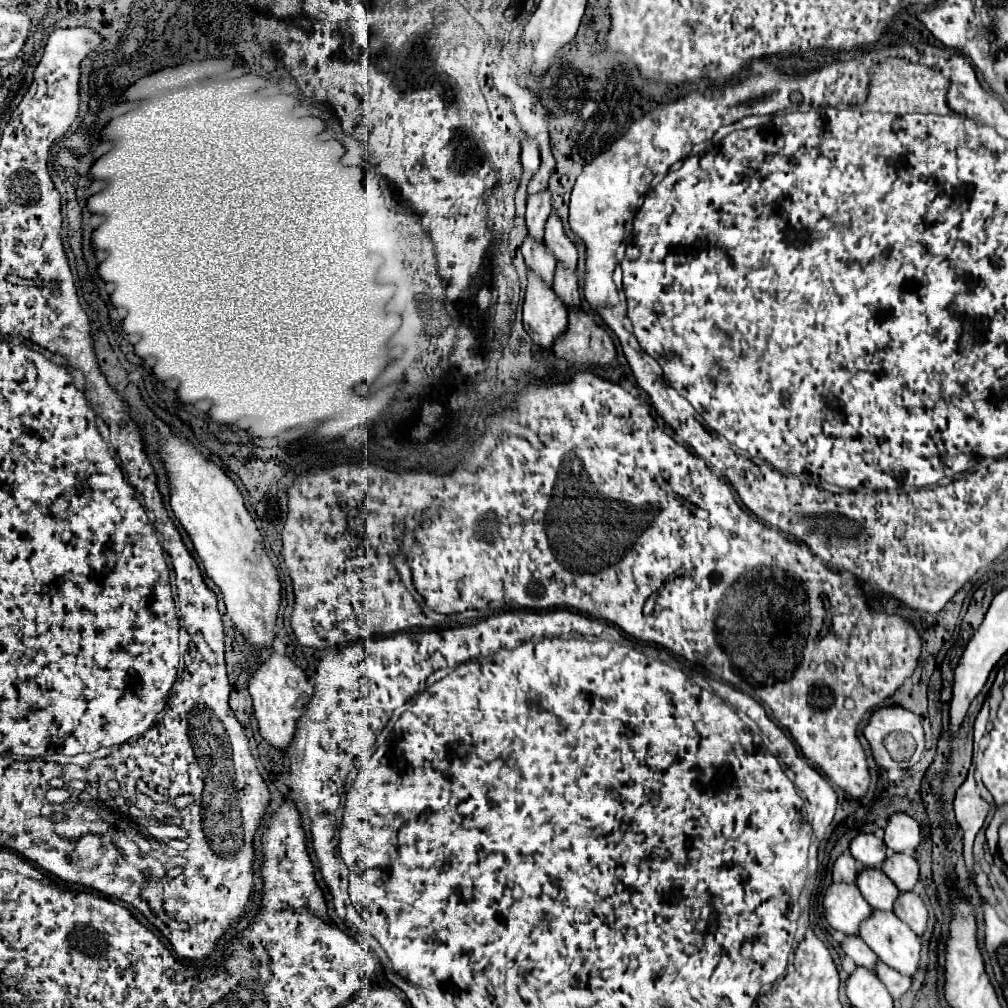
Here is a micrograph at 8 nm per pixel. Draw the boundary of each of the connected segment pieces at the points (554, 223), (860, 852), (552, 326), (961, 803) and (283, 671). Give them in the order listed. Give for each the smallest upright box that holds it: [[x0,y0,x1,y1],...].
[[545,214,577,270],[851,834,887,868],[523,270,569,350],[953,772,989,858],[249,652,313,748]]

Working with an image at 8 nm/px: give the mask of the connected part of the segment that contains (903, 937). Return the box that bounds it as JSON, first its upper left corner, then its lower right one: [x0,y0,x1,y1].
[861,910,921,976]

